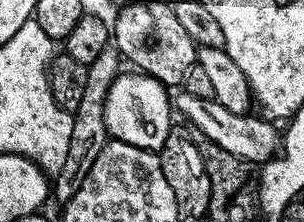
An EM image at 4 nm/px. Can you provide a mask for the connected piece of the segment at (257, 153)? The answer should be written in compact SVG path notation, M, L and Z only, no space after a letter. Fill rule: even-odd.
M180 93L180 96L175 96L174 107L179 114L181 111L193 123L191 126L204 134L211 143L226 149L226 153L234 153L234 157L243 159L249 165L267 163L277 154L278 148L281 146L282 135L277 124L259 114L256 116L256 113L247 115L230 113L230 109L226 109L216 99L203 99L187 93Z

